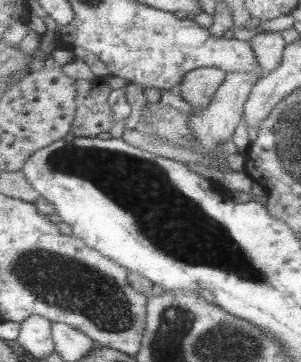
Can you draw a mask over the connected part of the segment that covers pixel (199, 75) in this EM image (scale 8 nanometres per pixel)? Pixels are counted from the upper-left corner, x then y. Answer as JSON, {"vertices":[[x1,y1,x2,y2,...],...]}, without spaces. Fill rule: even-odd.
{"vertices":[[222,67,197,68,178,86,181,96,192,106,192,112,208,109,217,98,217,92,225,83,229,72]]}

